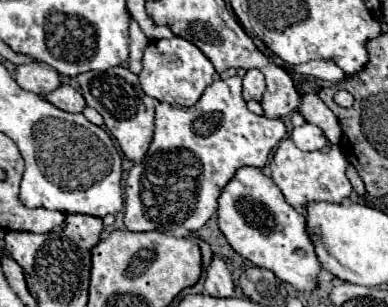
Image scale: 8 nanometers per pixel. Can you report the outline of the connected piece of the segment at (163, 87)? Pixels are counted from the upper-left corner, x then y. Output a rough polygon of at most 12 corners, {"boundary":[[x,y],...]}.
{"boundary":[[184,37],[148,43],[140,87],[190,107],[214,67]]}

